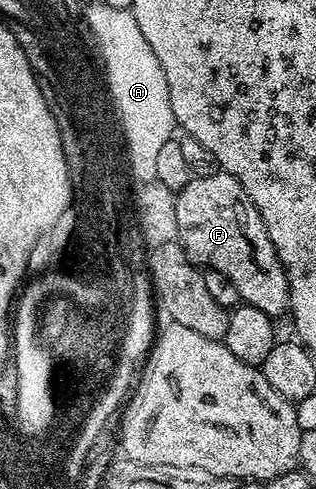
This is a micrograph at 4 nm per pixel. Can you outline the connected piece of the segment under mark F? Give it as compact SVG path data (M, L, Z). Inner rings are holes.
M217 172L205 178L189 177L188 183L175 195L175 205L179 243L193 262L222 272L222 276L226 276L226 280L230 280L230 284L238 288L241 303L262 308L262 312L273 316L279 316L288 310L288 281L274 244L270 244L266 224L262 216L258 216L258 208L254 208L250 196L246 196L242 184L238 184L234 176Z

